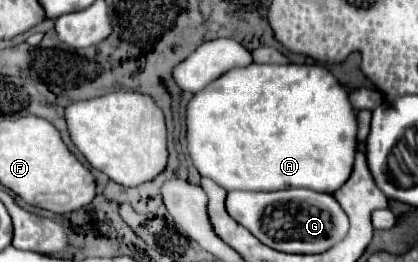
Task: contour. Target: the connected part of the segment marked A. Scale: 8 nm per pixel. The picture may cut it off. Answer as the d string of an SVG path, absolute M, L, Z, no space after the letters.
M251 63L247 67L229 69L217 81L209 83L203 91L195 93L187 105L187 151L191 157L193 167L199 171L201 177L213 179L227 191L245 189L245 191L279 191L279 189L313 189L319 193L335 193L347 179L353 167L355 157L355 143L357 143L357 115L349 103L345 89L339 81L325 69L323 65L257 65Z

